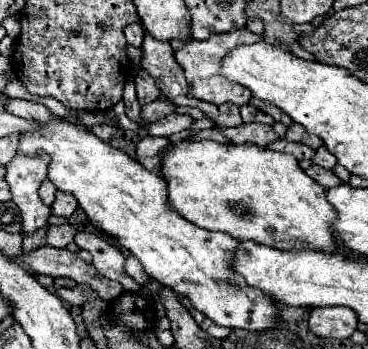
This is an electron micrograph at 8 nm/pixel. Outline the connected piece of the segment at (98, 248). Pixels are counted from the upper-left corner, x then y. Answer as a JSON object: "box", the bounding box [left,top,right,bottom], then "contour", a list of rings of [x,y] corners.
{"box":[75,232,141,292],"contour":[[[77,232],[75,244],[93,254],[93,266],[109,280],[117,280],[127,292],[139,292],[141,284],[125,274],[123,252],[93,232]]]}

